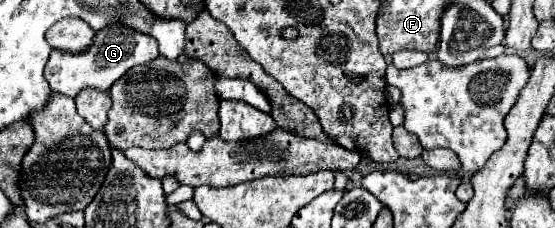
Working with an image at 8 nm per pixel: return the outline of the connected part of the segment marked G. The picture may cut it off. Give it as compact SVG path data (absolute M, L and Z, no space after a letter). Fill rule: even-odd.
M107 27L103 31L95 31L95 39L91 47L87 47L87 51L67 53L53 49L45 67L45 79L53 91L63 93L67 97L77 97L83 89L109 91L111 85L131 67L149 63L157 55L157 41L153 37L143 35L139 31L131 31L129 27Z

